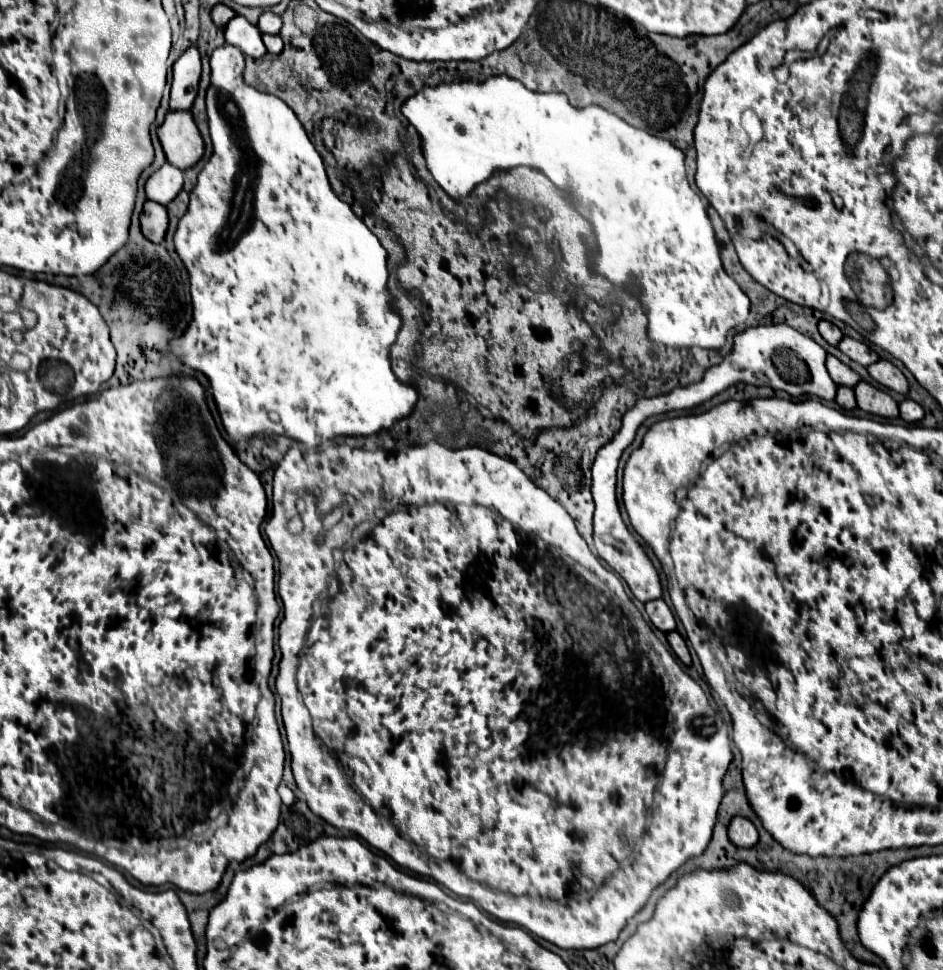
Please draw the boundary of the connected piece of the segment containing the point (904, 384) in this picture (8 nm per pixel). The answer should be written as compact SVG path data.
M880 359L880 361L872 363L872 365L868 367L868 373L870 373L870 377L872 377L874 381L882 383L884 387L888 387L888 389L892 389L892 391L896 391L896 393L902 393L902 395L908 393L908 381L906 381L906 377L904 377L902 371L900 371L898 367L894 367L890 361Z

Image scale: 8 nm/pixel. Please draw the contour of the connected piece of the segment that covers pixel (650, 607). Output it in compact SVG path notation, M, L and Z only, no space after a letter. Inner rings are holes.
M656 599L656 601L648 601L646 603L646 613L650 617L650 621L664 633L670 633L676 629L676 621L674 621L674 615L672 611L668 609L668 605L662 601L662 599Z

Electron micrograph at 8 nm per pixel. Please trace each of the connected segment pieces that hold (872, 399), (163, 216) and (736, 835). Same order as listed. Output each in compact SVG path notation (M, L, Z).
M860 381L854 387L854 393L856 393L856 403L862 411L878 417L886 417L886 419L898 417L898 403L888 393L872 387L870 383Z
M146 201L144 203L142 217L140 217L140 223L142 223L142 233L150 241L160 243L164 239L166 229L168 229L168 213L166 213L166 207L160 205L160 203L154 203L154 201Z
M734 817L728 827L728 837L738 847L752 847L758 843L758 831L746 817Z

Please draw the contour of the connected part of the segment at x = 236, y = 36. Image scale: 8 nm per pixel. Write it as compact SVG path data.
M236 15L224 29L226 43L236 45L242 49L244 55L248 57L262 57L266 53L266 47L262 43L262 33L256 25L252 25L246 17Z

